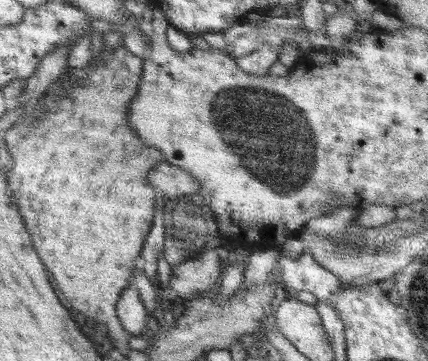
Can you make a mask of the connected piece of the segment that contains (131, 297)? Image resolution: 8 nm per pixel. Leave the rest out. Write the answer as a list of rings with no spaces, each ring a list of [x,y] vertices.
[[[134,277],[130,278],[128,287],[122,291],[115,310],[124,330],[131,335],[144,335],[152,325],[152,318],[140,299]]]

